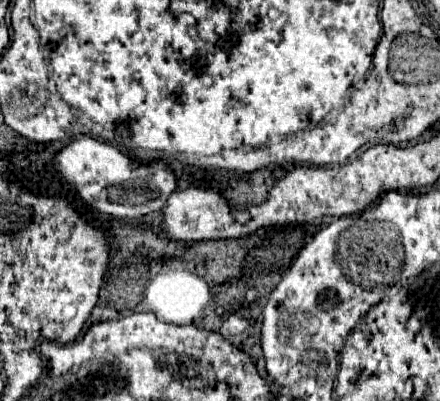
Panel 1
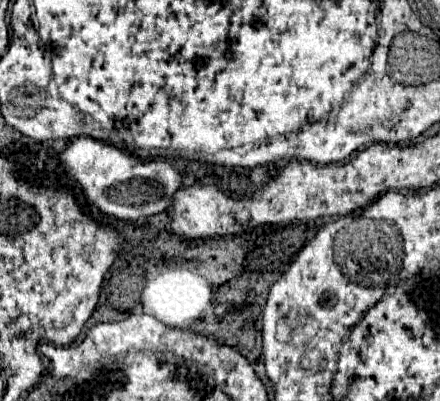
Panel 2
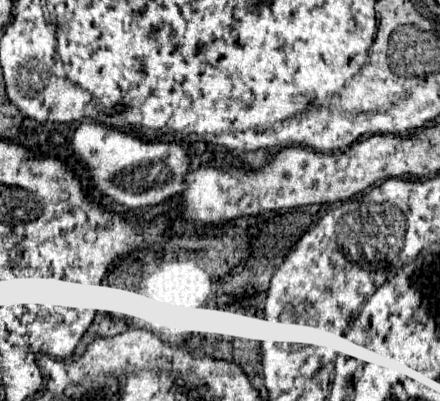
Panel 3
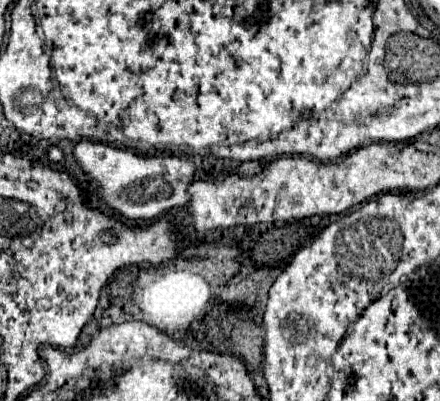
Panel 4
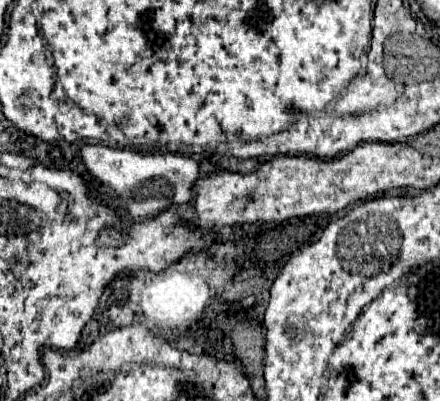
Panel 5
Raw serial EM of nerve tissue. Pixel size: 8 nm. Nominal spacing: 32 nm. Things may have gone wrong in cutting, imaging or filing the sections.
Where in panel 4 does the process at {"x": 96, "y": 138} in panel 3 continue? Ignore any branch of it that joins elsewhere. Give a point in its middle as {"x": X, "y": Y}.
{"x": 139, "y": 187}

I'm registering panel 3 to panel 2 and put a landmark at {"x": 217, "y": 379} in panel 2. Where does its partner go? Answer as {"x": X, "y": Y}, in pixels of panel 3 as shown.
{"x": 215, "y": 390}

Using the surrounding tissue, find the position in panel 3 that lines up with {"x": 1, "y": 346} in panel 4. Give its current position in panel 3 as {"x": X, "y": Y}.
{"x": 0, "y": 357}

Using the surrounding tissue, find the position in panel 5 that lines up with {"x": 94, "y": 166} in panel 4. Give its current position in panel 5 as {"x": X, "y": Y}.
{"x": 94, "y": 166}

